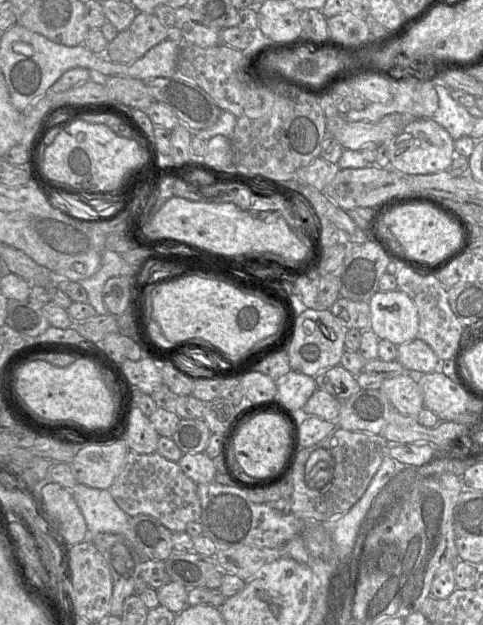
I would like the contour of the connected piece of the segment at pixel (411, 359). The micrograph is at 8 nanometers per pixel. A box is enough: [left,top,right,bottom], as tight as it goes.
[397,338,440,375]

